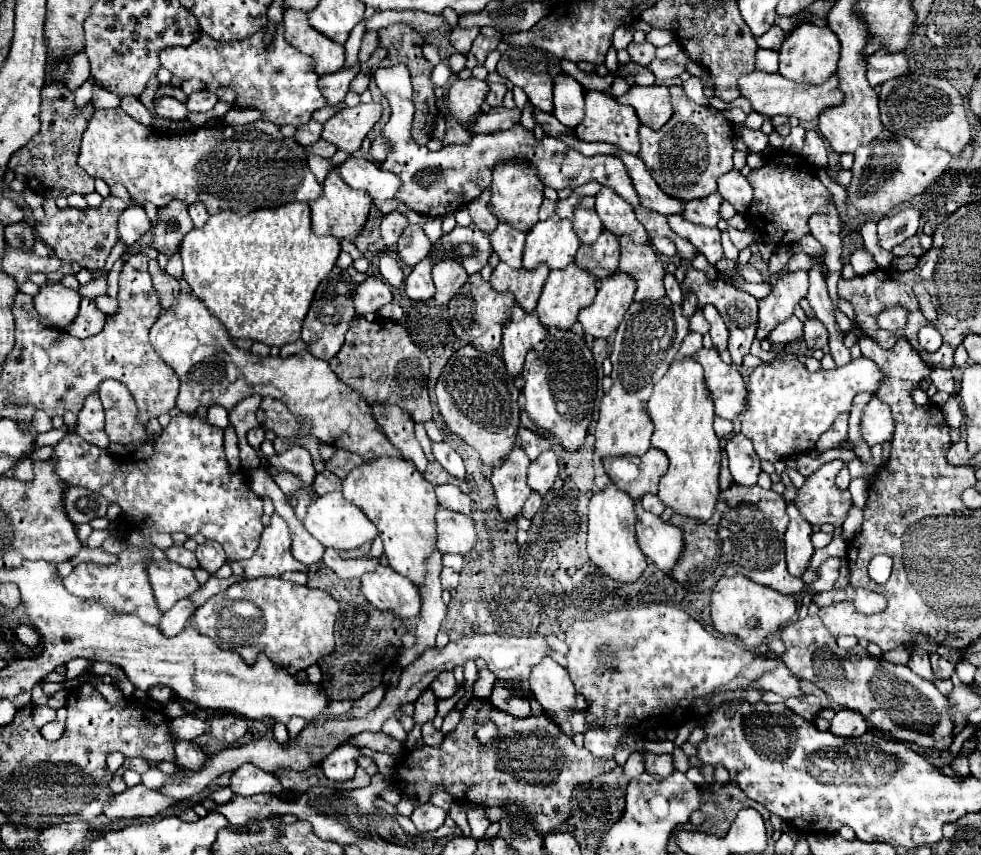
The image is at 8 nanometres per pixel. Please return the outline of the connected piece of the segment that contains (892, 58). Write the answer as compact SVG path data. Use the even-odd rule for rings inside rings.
M876 51L866 59L866 77L874 89L884 81L906 73L908 73L908 55L904 53Z

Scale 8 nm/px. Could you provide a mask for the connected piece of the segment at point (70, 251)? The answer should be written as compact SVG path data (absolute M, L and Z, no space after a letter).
M108 195L102 201L100 207L88 207L88 209L66 207L66 209L58 209L52 199L44 199L42 207L44 207L44 213L46 213L44 221L36 221L34 229L36 229L38 241L52 247L56 257L62 261L60 269L64 269L64 267L70 269L70 263L78 263L80 267L84 267L88 271L94 271L94 273L102 271L110 249L118 241L116 223L118 223L120 211L124 211L124 207L128 207L128 205L122 199L118 199L114 195Z

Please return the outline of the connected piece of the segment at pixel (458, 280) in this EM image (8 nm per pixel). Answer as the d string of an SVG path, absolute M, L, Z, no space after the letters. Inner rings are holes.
M444 259L442 263L434 265L432 269L432 279L434 279L434 285L436 285L436 293L434 293L434 299L438 303L448 303L456 291L466 283L466 273L462 269L462 265L454 259Z

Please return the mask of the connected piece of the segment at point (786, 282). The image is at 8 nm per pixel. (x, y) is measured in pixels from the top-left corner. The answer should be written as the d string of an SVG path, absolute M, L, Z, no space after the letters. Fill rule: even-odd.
M796 271L782 275L778 283L774 285L774 291L760 301L760 319L758 319L758 333L756 337L762 341L768 337L768 333L794 315L794 307L800 303L802 297L806 297L808 291L808 273Z

